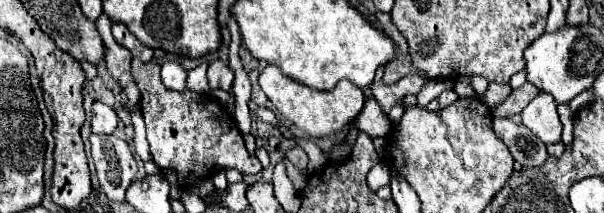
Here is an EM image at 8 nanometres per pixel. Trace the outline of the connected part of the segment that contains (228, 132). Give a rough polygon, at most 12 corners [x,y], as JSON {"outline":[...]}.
{"outline":[[133,57],[151,157],[189,189],[257,175],[227,105]]}

